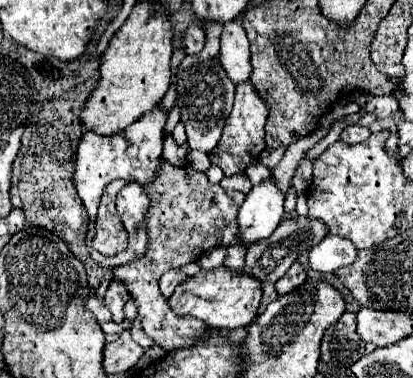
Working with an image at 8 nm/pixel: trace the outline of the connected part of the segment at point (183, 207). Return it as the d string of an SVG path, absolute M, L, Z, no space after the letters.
M161 159L155 177L143 185L143 191L151 201L145 215L147 251L143 257L137 257L131 263L113 267L113 275L123 281L125 289L137 303L137 317L145 333L163 349L173 351L193 345L195 339L203 335L207 325L195 317L175 315L167 297L163 297L159 291L159 277L183 263L197 261L211 245L229 247L239 243L237 211L245 199L245 193L223 189L221 185L211 183L203 171L197 171L191 165L175 167L165 159Z

